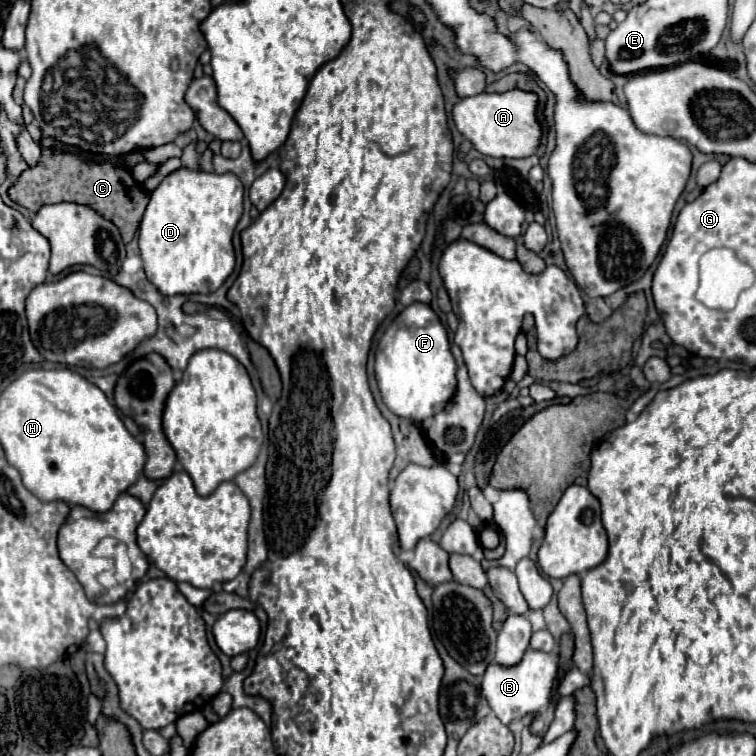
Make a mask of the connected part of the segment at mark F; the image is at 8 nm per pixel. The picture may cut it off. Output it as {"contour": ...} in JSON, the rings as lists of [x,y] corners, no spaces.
{"contour":[[[412,303],[398,313],[378,343],[374,371],[386,407],[398,417],[420,423],[446,407],[456,391],[456,361],[450,353],[446,329],[430,305]]]}

